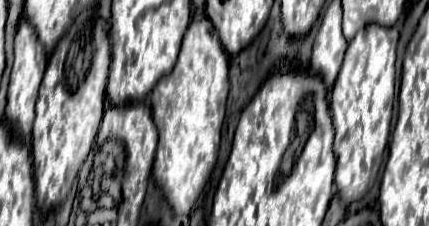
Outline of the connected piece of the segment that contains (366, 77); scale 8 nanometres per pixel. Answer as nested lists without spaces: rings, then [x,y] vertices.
[[[369,24],[349,42],[343,66],[329,94],[329,108],[335,126],[335,184],[341,202],[351,204],[367,194],[379,172],[383,150],[389,140],[391,108],[395,96],[395,48],[399,40],[397,26],[383,28]]]

